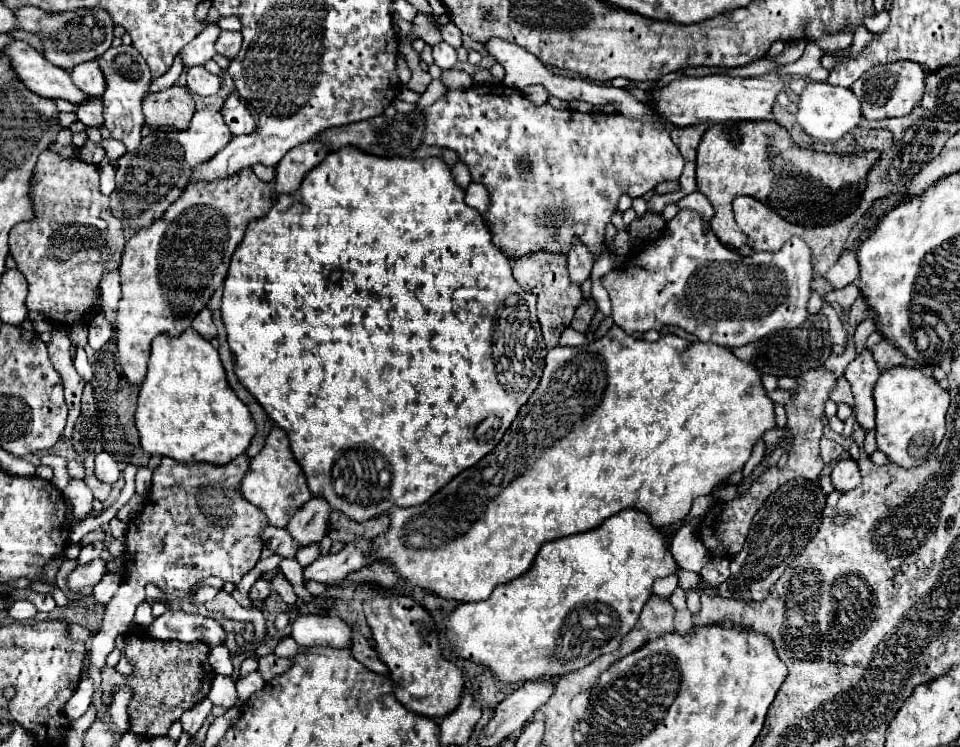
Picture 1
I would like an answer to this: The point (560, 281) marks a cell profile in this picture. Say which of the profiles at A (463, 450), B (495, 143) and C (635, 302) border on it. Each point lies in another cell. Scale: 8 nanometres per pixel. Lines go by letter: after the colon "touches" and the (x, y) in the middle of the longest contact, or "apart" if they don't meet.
A: touches (536, 302)
B: touches (538, 252)
C: apart

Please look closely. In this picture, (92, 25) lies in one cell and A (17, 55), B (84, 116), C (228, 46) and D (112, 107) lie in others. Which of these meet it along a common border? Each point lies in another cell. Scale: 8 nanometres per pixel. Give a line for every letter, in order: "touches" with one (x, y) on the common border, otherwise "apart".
A: touches (53, 64)
B: apart
C: apart
D: touches (104, 53)

